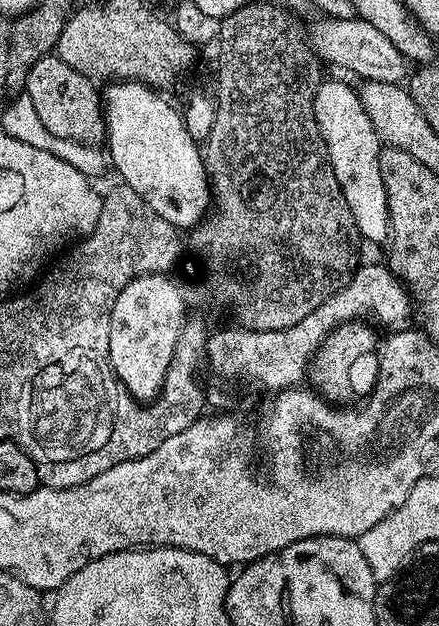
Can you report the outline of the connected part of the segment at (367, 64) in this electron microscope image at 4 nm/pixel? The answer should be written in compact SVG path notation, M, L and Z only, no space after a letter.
M334 16L317 18L310 26L309 32L307 31L307 39L318 60L326 65L338 64L339 67L361 76L362 81L401 84L410 75L411 68L405 56L399 54L399 50L395 50L395 45L383 34L379 34L379 30L371 26L371 22Z

